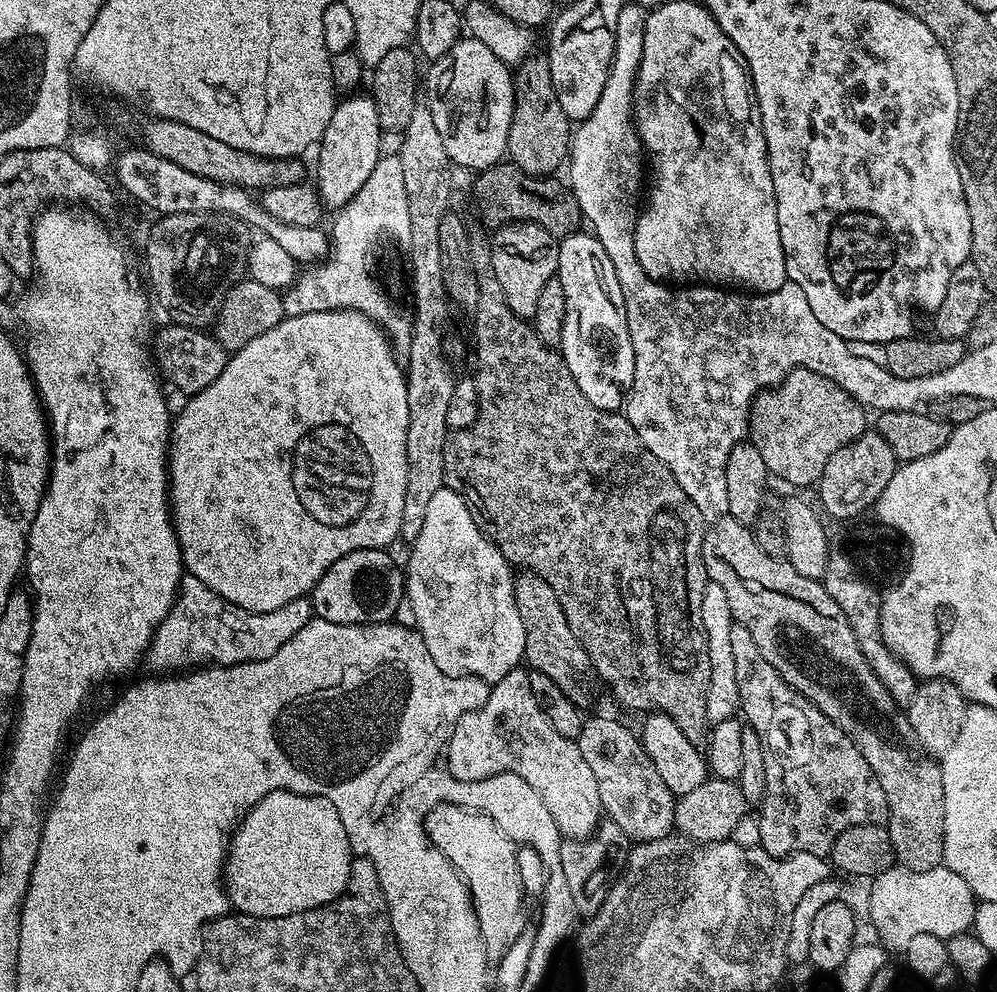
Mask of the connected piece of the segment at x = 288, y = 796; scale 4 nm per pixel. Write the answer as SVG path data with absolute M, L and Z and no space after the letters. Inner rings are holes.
M271 792L270 794L266 794L266 798L262 798L253 808L249 808L243 819L237 823L230 837L222 879L228 901L237 913L245 916L257 916L258 918L282 918L290 914L314 910L318 906L326 906L330 902L337 900L344 893L348 885L350 866L352 865L353 859L354 846L348 840L344 819L338 814L334 802L330 802L324 796L303 796L297 792Z

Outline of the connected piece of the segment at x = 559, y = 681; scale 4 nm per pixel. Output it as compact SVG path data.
M521 571L514 579L514 602L522 617L522 630L526 630L524 660L527 667L533 672L548 675L566 694L566 698L574 702L576 708L588 710L592 704L592 680L594 681L592 663L578 638L574 638L574 630L570 630L566 614L562 614L554 586L550 586L550 582L546 582L546 578L538 574Z

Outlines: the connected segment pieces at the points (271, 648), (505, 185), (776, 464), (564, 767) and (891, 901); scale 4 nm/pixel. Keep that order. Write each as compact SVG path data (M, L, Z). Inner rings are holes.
M185 574L180 578L172 609L158 625L148 644L146 664L153 668L153 673L172 674L193 666L265 660L270 658L270 654L278 654L278 650L282 650L282 646L286 646L286 642L290 642L290 638L294 638L294 634L313 619L311 599L286 602L286 606L278 606L278 610L269 612L251 612L222 599L197 576Z
M511 162L492 164L477 176L480 177L472 184L472 196L489 229L495 230L513 222L537 224L561 241L581 231L585 223L578 198L574 198L571 187L563 179L532 176Z
M796 368L778 386L756 395L750 413L750 440L775 479L777 476L788 484L815 485L832 455L869 431L867 415L864 405L830 378Z
M523 667L510 670L506 678L491 685L482 707L466 713L452 727L447 756L446 768L454 780L490 780L500 772L513 772L530 782L534 794L550 810L550 818L554 818L561 837L590 836L602 819L594 773L582 758L582 750L578 750L575 740L558 734L550 726L530 690L530 678Z
M893 866L878 874L868 892L868 916L877 932L879 943L889 949L903 950L914 934L934 934L949 940L954 934L969 931L974 922L977 899L970 886L954 874L954 870L939 866L925 872Z

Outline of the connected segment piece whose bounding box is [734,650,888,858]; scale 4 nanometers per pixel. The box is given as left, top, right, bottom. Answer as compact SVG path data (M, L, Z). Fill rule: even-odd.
M755 651L737 655L734 662L734 678L738 678L740 695L739 711L747 727L756 731L762 742L766 758L766 790L759 805L761 840L759 847L766 854L787 858L795 852L805 852L815 856L827 857L834 846L834 838L850 826L863 824L884 824L888 819L887 798L882 794L882 782L874 778L870 762L862 758L858 746L845 742L846 737L834 726L826 714L809 705L805 696L797 694L784 679ZM788 708L793 708L797 716L788 716Z

